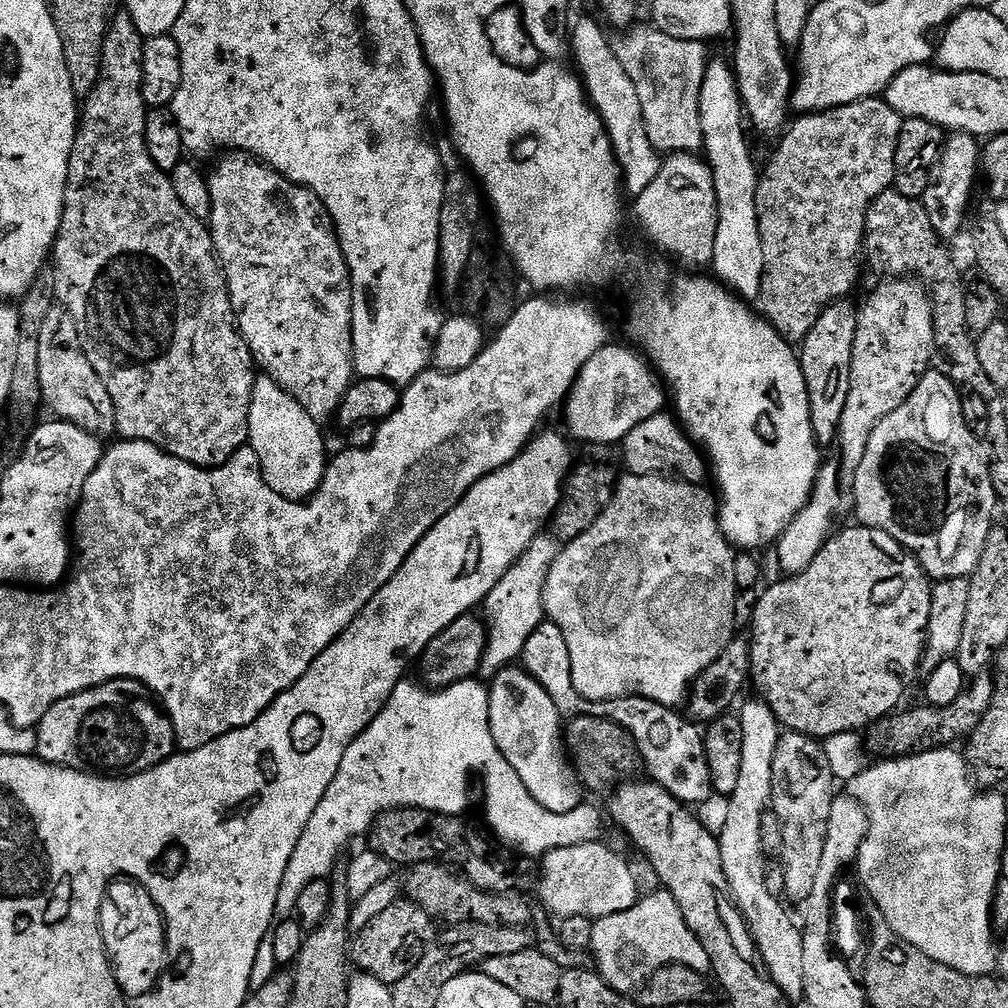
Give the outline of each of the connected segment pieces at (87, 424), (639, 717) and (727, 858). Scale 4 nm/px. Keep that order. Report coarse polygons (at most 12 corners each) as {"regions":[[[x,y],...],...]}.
{"regions":[[[63,306],[42,322],[38,374],[52,416],[117,435],[110,390]],[[556,624],[530,634],[522,667],[565,717],[634,738],[647,775],[683,804],[714,794],[701,725],[629,696],[582,698]],[[738,712],[742,771],[718,834],[732,897],[762,962],[804,1000],[799,923],[766,890],[762,818],[782,725]]]}

